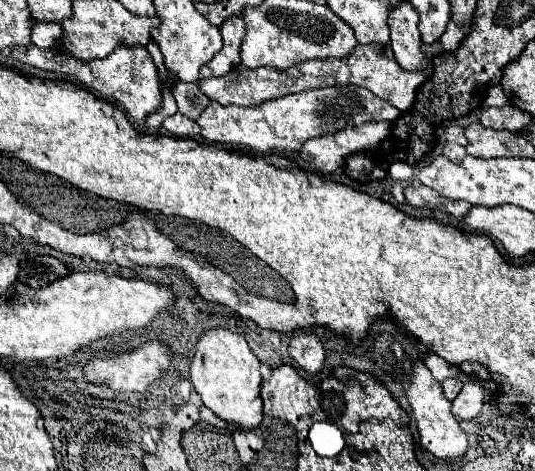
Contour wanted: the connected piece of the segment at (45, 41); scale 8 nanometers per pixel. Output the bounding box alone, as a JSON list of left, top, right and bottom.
[31,22,61,50]

